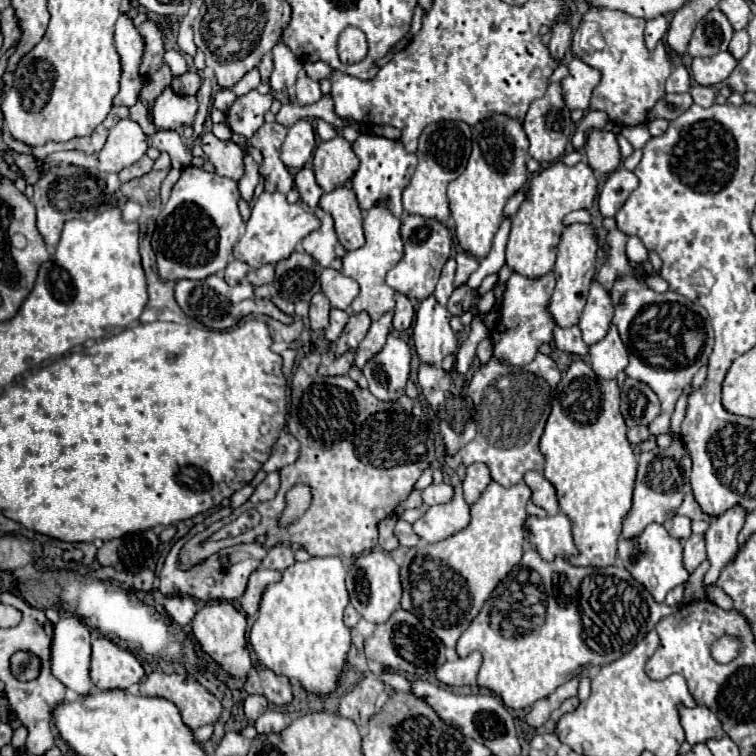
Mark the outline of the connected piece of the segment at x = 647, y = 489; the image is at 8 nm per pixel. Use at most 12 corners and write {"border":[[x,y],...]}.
{"border":[[680,440],[642,452],[626,540],[674,514],[710,520]]}

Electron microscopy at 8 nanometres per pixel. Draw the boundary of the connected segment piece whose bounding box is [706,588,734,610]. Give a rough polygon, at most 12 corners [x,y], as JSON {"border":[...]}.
{"border":[[708,588],[708,598],[720,608],[732,610],[732,598],[720,588]]}

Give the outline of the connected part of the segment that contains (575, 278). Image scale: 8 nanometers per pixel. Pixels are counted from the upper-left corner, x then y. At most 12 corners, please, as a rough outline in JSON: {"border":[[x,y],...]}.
{"border":[[594,226],[562,232],[550,316],[576,326],[596,278]]}

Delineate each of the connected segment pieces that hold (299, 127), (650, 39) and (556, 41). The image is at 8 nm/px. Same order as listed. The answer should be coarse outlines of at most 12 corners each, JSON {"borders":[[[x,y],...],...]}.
{"borders":[[[308,120],[288,128],[282,162],[300,170],[316,148]],[[664,16],[646,20],[644,38],[648,50],[666,36]],[[568,20],[552,26],[548,50],[552,58],[562,60],[572,42]]]}

